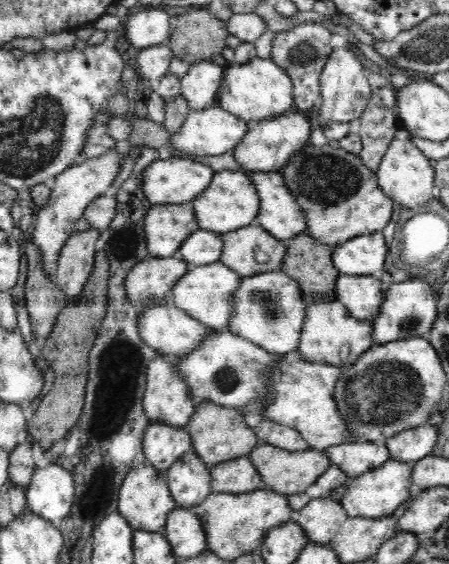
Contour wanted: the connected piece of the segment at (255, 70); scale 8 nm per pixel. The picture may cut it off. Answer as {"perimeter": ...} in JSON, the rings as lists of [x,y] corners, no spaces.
{"perimeter":[[[255,57],[244,64],[226,65],[217,105],[239,119],[253,125],[265,118],[287,114],[294,105],[293,84],[291,78],[271,58]]]}

